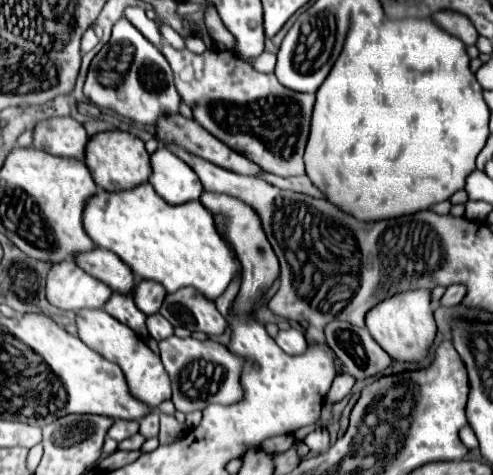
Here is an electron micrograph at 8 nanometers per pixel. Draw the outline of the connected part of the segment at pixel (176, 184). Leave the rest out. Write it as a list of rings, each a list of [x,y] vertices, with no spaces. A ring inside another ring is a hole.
[[[160,147],[152,155],[152,175],[148,181],[152,183],[156,193],[170,205],[180,205],[198,199],[204,191],[192,167],[188,167],[168,147]]]

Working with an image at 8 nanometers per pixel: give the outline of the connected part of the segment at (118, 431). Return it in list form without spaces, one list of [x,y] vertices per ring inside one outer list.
[[[116,419],[114,425],[108,431],[108,437],[116,439],[116,441],[124,441],[132,435],[138,433],[138,421],[126,421],[126,419]]]

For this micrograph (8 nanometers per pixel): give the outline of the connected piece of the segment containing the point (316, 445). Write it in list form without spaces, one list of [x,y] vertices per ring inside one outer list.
[[[314,429],[312,433],[306,435],[304,443],[310,447],[310,451],[314,451],[314,453],[324,453],[324,451],[330,447],[328,429]]]

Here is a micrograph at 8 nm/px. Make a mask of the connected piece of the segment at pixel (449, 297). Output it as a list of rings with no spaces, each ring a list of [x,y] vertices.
[[[450,285],[446,289],[446,293],[442,295],[442,299],[440,299],[440,305],[442,307],[454,307],[454,305],[458,305],[462,301],[462,295],[466,295],[464,285]]]

